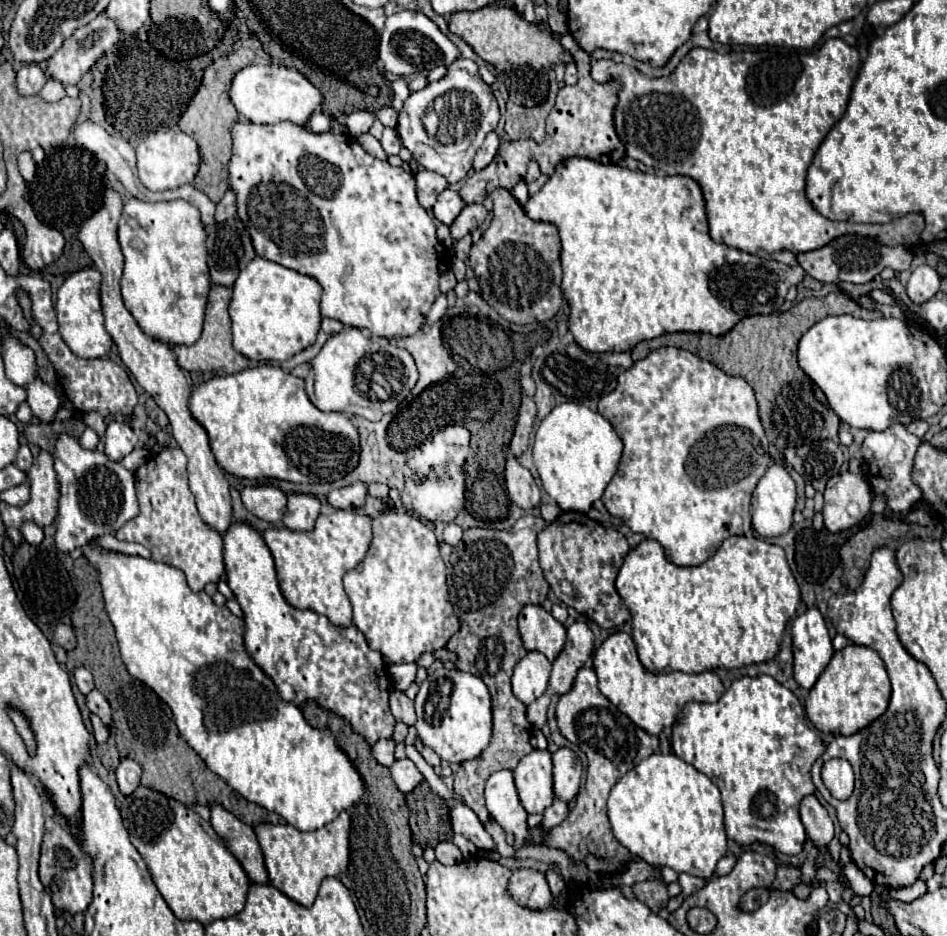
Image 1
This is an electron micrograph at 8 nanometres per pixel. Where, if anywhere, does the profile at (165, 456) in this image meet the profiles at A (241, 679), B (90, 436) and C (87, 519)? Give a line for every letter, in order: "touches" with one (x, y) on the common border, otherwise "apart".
A: touches (180, 571)
B: apart
C: touches (137, 502)

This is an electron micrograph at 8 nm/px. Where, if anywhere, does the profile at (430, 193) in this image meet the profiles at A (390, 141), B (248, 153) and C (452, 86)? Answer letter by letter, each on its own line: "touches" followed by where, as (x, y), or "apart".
A: apart
B: touches (416, 194)
C: touches (438, 173)

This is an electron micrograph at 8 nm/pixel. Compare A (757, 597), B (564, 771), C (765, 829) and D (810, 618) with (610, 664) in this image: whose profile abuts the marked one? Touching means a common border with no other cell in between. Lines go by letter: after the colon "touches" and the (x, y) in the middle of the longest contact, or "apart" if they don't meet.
A: touches (668, 670)
B: apart
C: touches (699, 702)
D: apart

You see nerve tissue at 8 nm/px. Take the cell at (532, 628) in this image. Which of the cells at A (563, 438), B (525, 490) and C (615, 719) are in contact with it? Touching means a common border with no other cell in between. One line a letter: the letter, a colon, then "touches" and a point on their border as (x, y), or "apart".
A: apart
B: apart
C: apart

